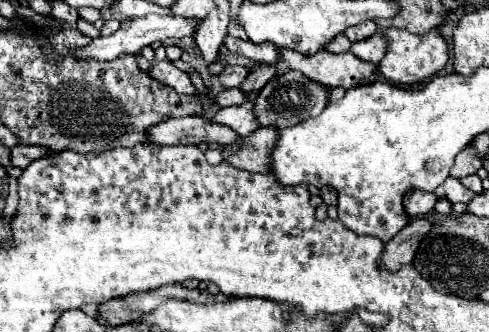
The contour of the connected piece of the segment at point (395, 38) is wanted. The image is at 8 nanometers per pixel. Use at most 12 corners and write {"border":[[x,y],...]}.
{"border":[[436,28],[382,30],[378,70],[394,84],[436,76],[448,62]]}

